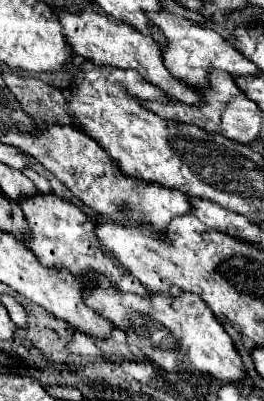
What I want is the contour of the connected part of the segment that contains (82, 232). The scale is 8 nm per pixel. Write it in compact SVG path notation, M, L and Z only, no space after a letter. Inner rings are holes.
M34 193L28 197L20 197L20 209L28 221L28 241L24 245L36 255L36 259L46 267L66 267L72 275L80 277L86 269L106 275L120 291L148 295L146 287L134 279L112 255L102 251L98 237L94 235L94 225L86 219L82 209L72 205L70 201L58 197L56 193Z

